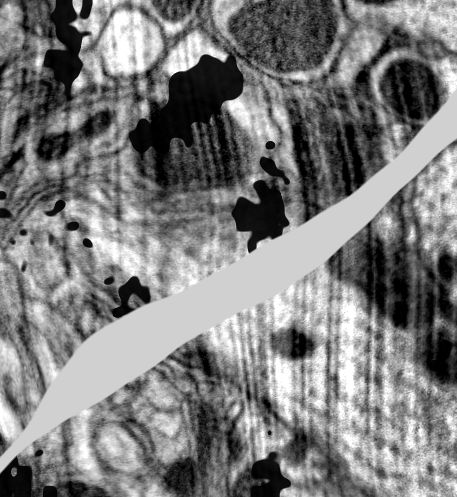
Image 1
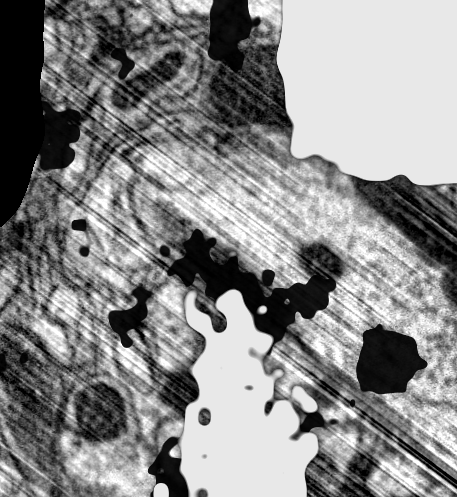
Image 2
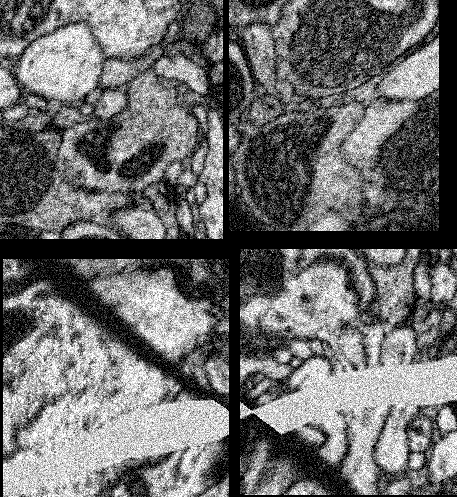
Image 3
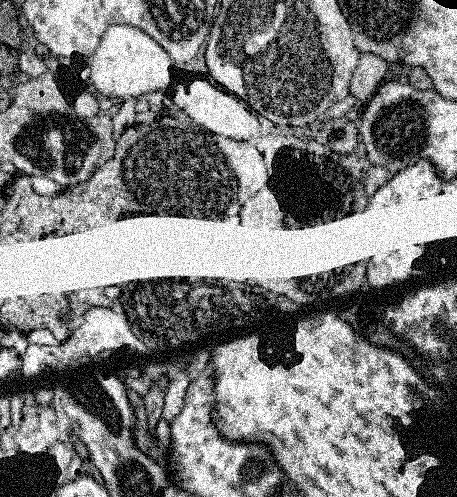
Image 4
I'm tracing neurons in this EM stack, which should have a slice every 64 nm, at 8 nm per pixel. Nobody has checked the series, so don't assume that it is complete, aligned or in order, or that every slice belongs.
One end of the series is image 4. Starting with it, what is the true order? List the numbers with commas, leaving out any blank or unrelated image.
4, 3, 1, 2

